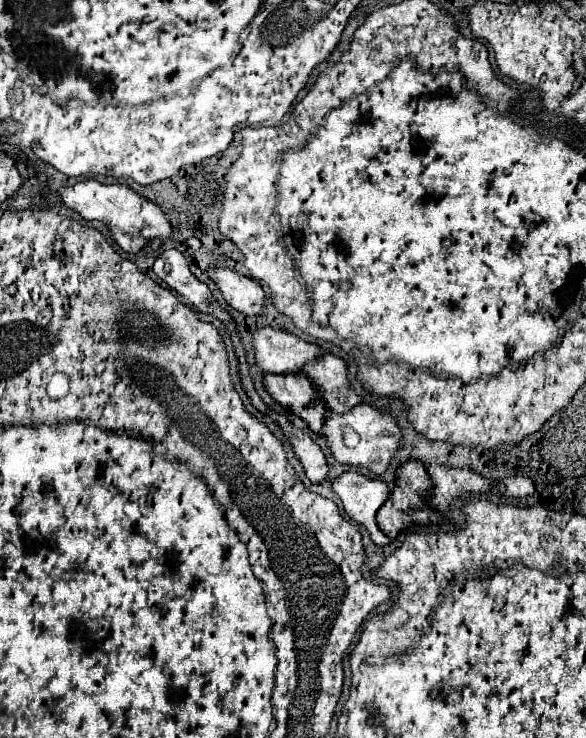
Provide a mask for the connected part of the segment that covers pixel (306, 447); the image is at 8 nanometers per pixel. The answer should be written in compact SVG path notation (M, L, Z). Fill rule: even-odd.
M270 413L270 417L274 419L274 423L278 423L278 427L282 429L282 433L288 437L294 455L300 459L306 477L312 483L320 483L326 479L328 473L328 465L326 465L326 457L322 453L322 449L300 429L296 429L284 415L278 413Z

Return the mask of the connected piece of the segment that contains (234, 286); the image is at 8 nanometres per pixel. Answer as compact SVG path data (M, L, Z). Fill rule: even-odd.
M210 267L206 273L232 309L244 315L258 315L262 311L264 291L252 277L226 267Z

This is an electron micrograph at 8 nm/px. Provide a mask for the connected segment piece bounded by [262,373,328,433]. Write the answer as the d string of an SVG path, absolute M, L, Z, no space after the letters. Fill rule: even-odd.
M264 373L262 377L266 391L270 397L280 403L282 407L294 411L298 417L306 421L310 431L320 433L328 409L324 407L320 393L310 383L310 379L302 373L288 373L288 375L276 375L276 373Z

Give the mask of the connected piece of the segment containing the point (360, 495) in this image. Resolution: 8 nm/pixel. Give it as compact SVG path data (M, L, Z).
M346 471L332 481L332 491L340 497L346 515L364 525L376 545L384 547L390 543L390 539L376 525L376 511L390 495L384 481L370 479L356 471Z

